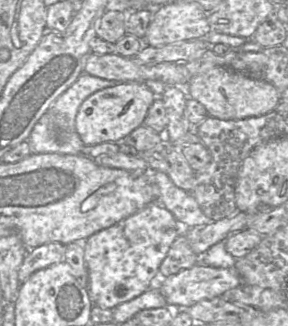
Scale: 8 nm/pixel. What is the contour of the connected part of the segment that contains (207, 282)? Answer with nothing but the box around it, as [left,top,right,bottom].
[156,264,240,309]

